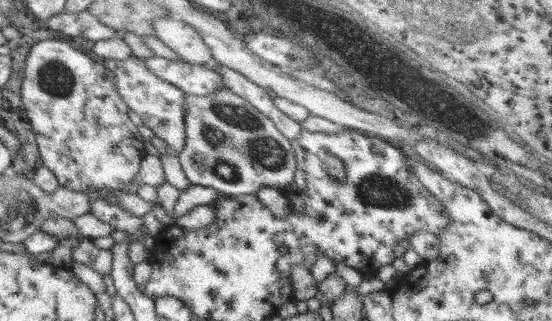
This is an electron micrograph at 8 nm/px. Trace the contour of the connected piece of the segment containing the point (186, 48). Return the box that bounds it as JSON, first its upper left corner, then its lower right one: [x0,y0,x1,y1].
[152,17,213,65]

